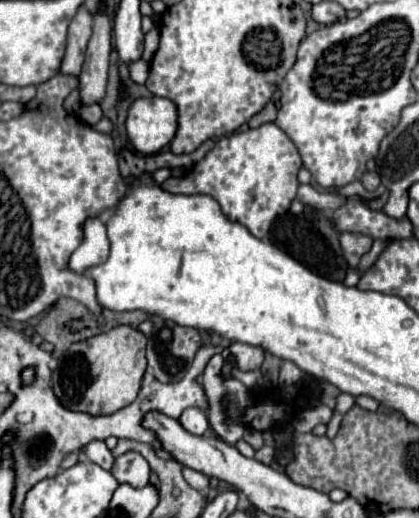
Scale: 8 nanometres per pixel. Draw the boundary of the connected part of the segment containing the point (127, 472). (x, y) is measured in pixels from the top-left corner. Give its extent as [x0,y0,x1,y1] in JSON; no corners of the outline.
[113,453,149,487]

